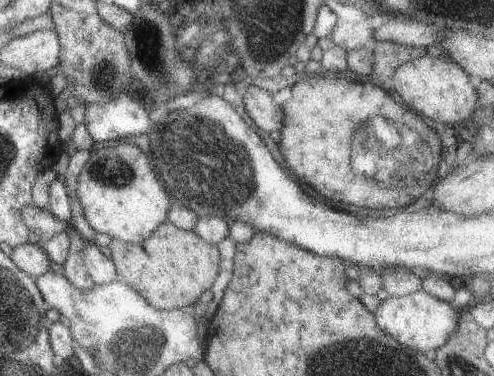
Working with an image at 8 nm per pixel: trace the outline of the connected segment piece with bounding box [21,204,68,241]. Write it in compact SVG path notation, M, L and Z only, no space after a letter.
M33 204L26 205L21 216L29 232L35 232L40 236L41 241L47 241L59 232L68 229L68 223L55 217L47 208L40 209Z

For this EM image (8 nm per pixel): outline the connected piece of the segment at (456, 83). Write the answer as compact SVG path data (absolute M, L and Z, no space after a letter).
M424 55L404 62L396 68L388 85L396 90L400 98L416 113L450 126L464 123L473 115L474 108L477 107L475 81L447 56Z

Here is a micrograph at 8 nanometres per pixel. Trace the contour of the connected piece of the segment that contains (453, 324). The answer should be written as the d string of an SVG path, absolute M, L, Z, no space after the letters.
M422 290L402 296L389 296L382 300L376 312L373 312L378 326L393 339L420 352L430 350L430 354L434 354L450 340L456 330L459 314L460 309L452 306L450 302L440 300Z

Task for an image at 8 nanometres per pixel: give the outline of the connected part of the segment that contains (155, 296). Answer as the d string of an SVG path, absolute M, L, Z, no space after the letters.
M168 222L162 223L138 244L112 239L108 247L117 270L117 280L130 285L148 304L163 311L190 308L214 284L221 264L216 245L202 240L194 231Z

